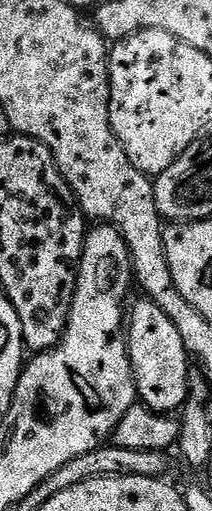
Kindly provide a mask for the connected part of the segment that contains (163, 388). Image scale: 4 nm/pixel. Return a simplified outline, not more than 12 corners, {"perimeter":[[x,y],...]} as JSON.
{"perimeter":[[167,313],[127,315],[137,398],[160,415],[189,396],[191,356]]}

